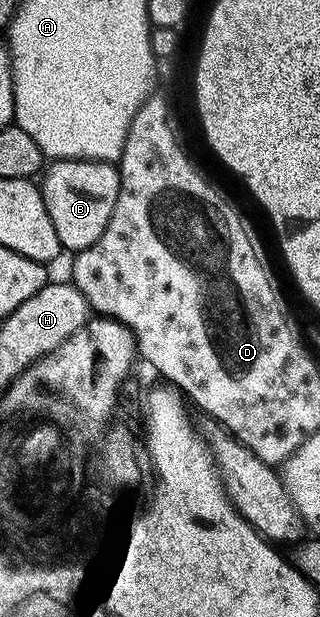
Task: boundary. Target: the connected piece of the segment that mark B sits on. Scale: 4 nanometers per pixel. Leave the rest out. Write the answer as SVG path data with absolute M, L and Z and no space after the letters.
M57 158L47 163L46 169L43 171L42 179L39 183L40 195L46 204L46 212L50 212L50 220L54 224L54 232L58 232L58 240L61 247L65 251L72 250L71 252L79 252L90 248L98 240L98 236L102 236L102 232L106 232L106 224L110 224L110 216L114 212L114 204L118 200L118 192L120 191L120 172L113 163L110 162L95 162L89 158Z

